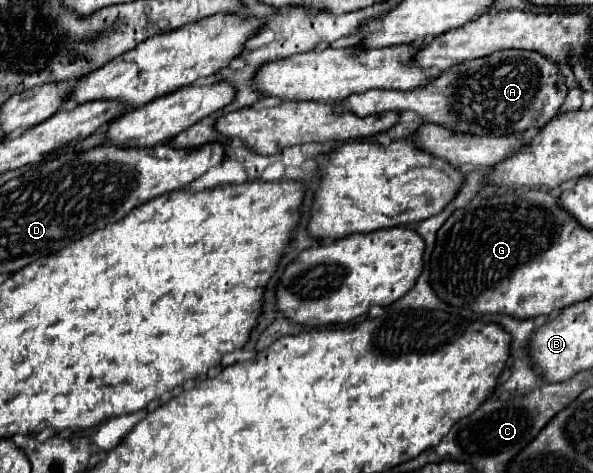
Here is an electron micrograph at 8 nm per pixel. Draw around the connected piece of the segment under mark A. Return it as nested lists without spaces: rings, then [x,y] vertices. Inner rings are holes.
[[[504,50],[480,60],[470,60],[442,72],[424,88],[416,90],[368,90],[364,94],[352,94],[336,112],[358,112],[358,116],[380,114],[388,110],[412,110],[434,124],[444,124],[454,132],[476,136],[508,136],[522,134],[528,128],[542,128],[560,114],[568,86],[560,68],[550,64],[538,52],[528,50]]]

